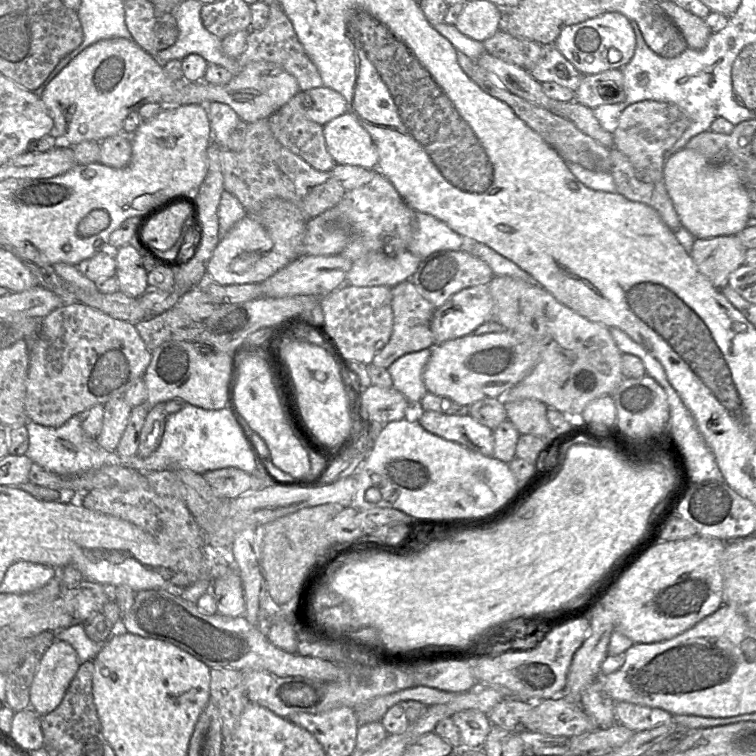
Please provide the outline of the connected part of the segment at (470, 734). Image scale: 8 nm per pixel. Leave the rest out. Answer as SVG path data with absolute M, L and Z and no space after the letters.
M470 709L451 716L460 732L464 748L481 748L490 732L492 723L488 714Z

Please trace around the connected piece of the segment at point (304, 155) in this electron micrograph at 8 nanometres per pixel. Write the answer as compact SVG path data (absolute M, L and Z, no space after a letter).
M299 91L283 107L268 118L274 137L280 144L309 163L313 168L329 172L336 165L326 147L324 126L310 120L303 106L303 91Z

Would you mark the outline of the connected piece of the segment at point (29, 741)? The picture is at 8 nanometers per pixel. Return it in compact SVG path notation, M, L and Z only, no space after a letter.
M32 708L15 712L10 734L26 750L32 753L44 747L40 717Z

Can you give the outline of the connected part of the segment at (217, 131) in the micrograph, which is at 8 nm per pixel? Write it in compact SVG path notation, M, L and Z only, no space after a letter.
M221 102L206 104L206 110L211 124L212 140L221 149L228 149L229 137L240 120L239 116L229 105Z

